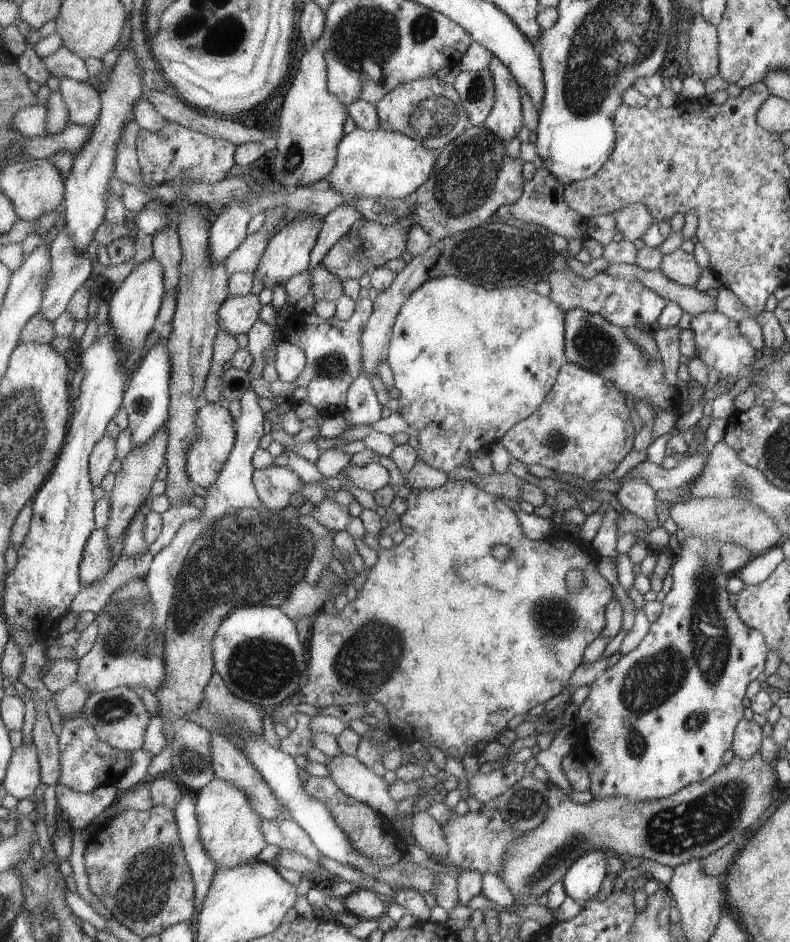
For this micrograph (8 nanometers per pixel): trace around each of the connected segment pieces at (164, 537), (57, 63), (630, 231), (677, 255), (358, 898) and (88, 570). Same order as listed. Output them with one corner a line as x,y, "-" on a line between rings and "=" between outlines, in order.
184,504
173,506
161,514
162,517
162,532
156,540
149,545
149,551
153,557
156,556
163,548
169,546
174,535
177,533
181,524
195,520
201,515
201,510
193,504
=
64,46
53,54
48,54
48,56
40,55
39,59
41,60
41,65
47,71
60,79
68,77
81,83
89,83
88,77
92,77
86,70
85,59
76,56
=
640,203
626,205
622,209
613,212
617,233
620,232
627,241
638,240
643,232
656,223
650,211
=
681,248
670,254
665,254
658,269
670,280
687,287
694,287
702,272
694,259
694,255
=
356,889
342,898
346,910
359,919
380,919
388,908
389,899
371,889
=
95,529
87,541
82,565
80,565
80,580
87,587
101,579
111,568
111,548
107,544
104,529

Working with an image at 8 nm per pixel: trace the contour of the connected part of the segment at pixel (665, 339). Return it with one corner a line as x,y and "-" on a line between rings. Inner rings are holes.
678,326
672,328
664,328
655,330
654,340
658,347
660,357
664,358
664,362
668,362
668,382
672,382
675,387
679,379
677,378
678,368
680,366
680,335
682,329

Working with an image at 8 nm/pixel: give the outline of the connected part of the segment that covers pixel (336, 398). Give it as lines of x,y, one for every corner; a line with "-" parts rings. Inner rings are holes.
368,297
360,298
356,302
354,312
347,321
341,321
336,317
326,320
304,312
292,316
286,322
284,339
305,352
307,358
305,369
291,383
282,382
280,379
268,383
263,377
250,380
250,387
256,391
256,394
270,400
284,396
292,405
308,402
323,415
340,413
346,404
347,392
352,390
352,384
361,371
362,336
374,309
374,303

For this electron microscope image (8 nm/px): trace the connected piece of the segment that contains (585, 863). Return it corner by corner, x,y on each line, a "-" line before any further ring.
592,851
580,857
563,876
563,885
567,896
581,904
596,897
600,892
600,886
602,886
604,878
607,876
607,866
605,864
608,856
609,854
603,851

